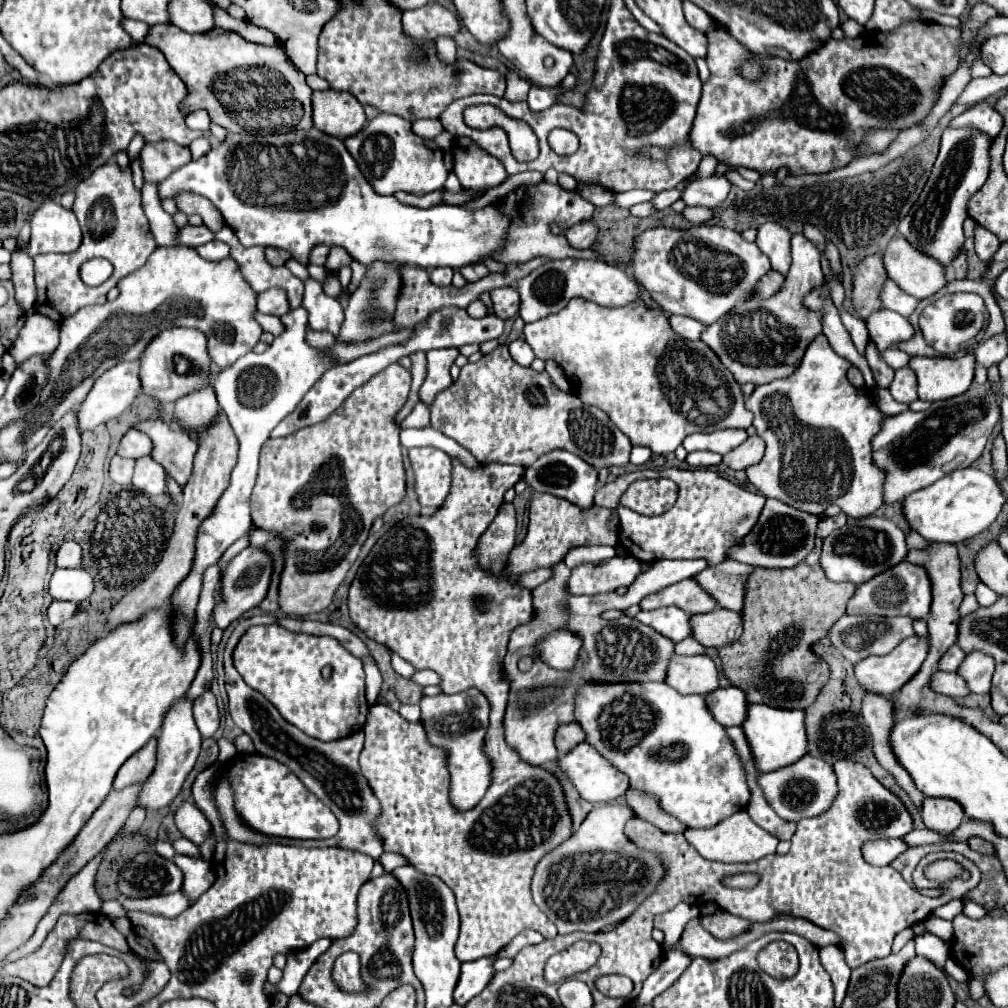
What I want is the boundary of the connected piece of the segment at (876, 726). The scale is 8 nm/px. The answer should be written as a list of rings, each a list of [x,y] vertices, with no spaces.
[[[866,693],[864,703],[862,703],[862,715],[864,715],[864,721],[866,721],[870,735],[872,735],[874,757],[896,779],[896,783],[908,793],[912,803],[918,809],[922,809],[924,795],[916,789],[914,781],[910,779],[910,773],[896,761],[896,755],[892,751],[892,743],[890,743],[890,731],[894,727],[892,703],[888,701],[888,697]]]

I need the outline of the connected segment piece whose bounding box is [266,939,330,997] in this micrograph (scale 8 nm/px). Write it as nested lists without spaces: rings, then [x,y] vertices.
[[[318,939],[316,943],[312,943],[304,951],[292,951],[292,953],[288,953],[286,955],[286,967],[282,969],[282,979],[278,981],[278,985],[266,983],[266,993],[268,995],[284,993],[288,997],[296,995],[296,991],[298,991],[304,975],[308,973],[308,969],[316,961],[316,957],[326,951],[328,945],[330,945],[328,939]]]

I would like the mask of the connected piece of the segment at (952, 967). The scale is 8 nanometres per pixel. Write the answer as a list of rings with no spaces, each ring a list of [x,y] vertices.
[[[951,957],[946,961],[944,970],[958,982],[966,982],[968,980],[969,975],[966,969]]]

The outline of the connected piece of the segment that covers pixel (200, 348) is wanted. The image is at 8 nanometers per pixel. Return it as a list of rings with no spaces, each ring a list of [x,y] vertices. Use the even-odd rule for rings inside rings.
[[[172,327],[160,331],[144,349],[140,361],[140,383],[142,389],[148,397],[160,401],[160,403],[174,403],[182,395],[188,395],[204,385],[208,385],[208,375],[210,375],[210,365],[212,361],[208,359],[206,353],[206,339],[202,331],[192,331],[184,327]],[[180,357],[190,361],[190,367],[186,373],[180,373]]]

